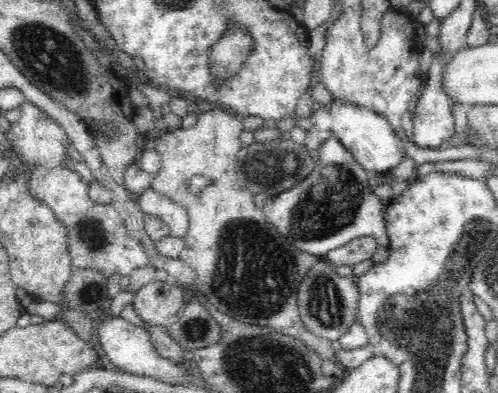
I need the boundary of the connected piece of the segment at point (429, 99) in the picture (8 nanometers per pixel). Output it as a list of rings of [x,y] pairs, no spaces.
[[[433,54],[431,66],[425,73],[421,95],[411,114],[413,138],[410,142],[421,148],[439,148],[454,136],[452,106],[441,83],[444,64],[438,54]]]

